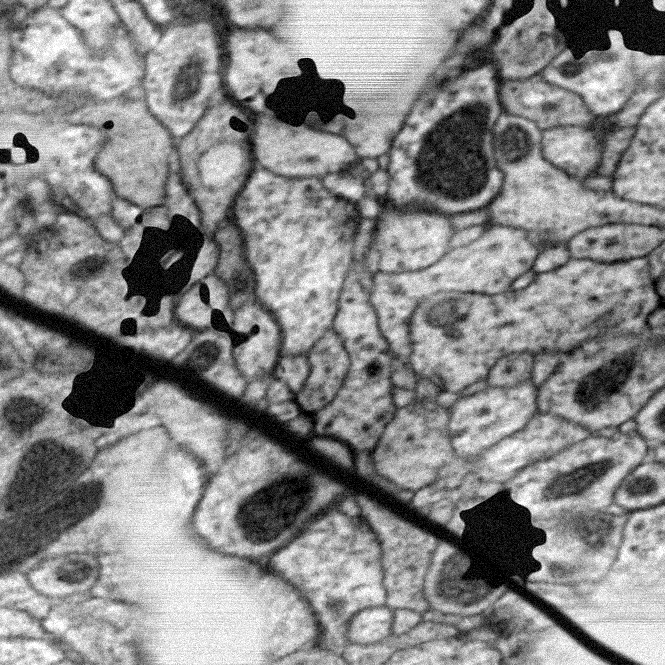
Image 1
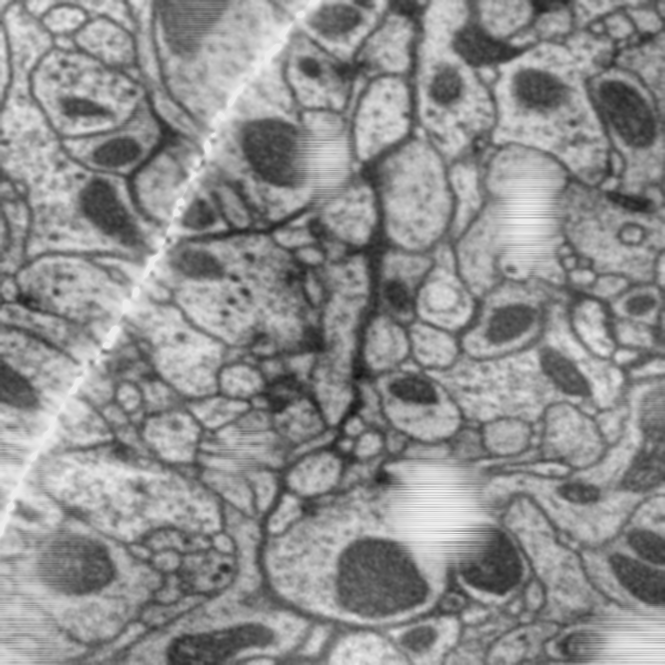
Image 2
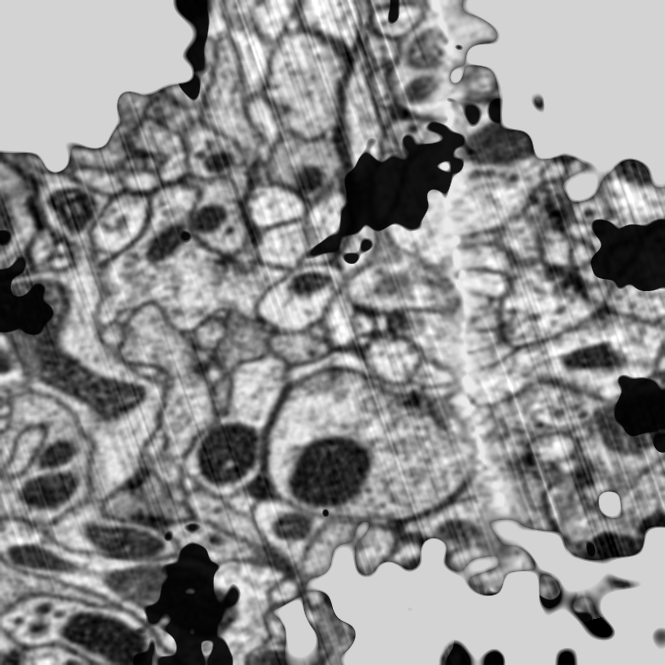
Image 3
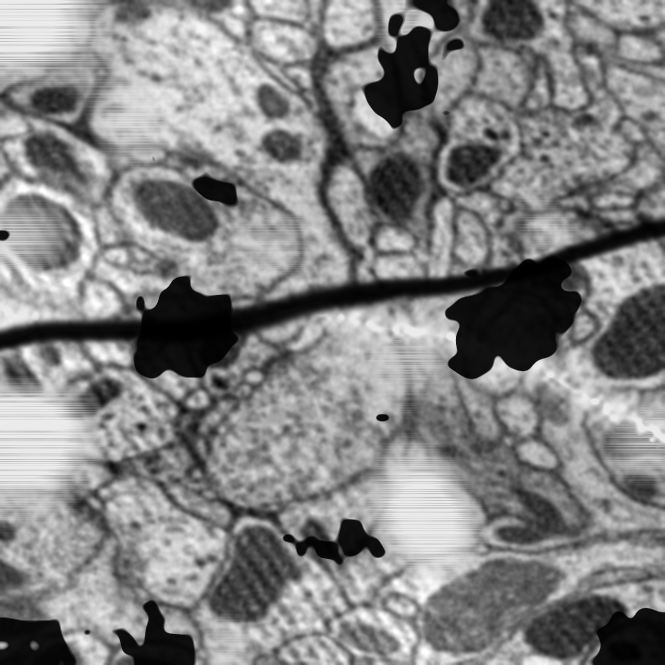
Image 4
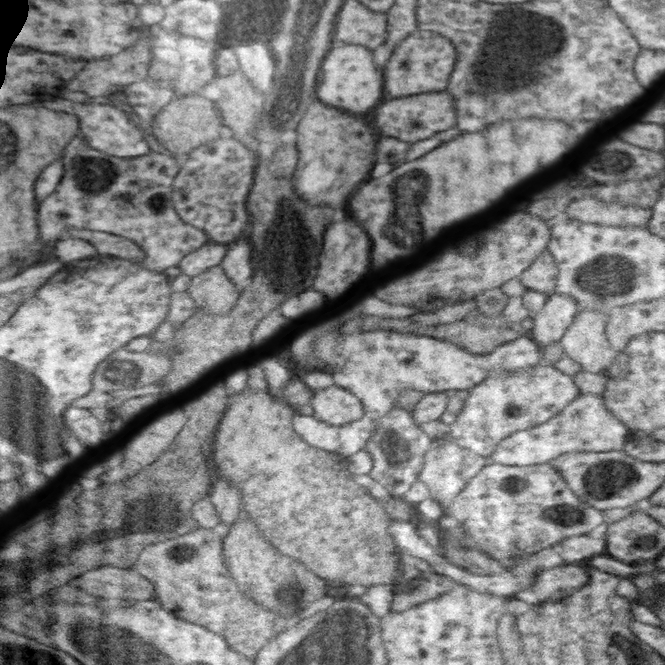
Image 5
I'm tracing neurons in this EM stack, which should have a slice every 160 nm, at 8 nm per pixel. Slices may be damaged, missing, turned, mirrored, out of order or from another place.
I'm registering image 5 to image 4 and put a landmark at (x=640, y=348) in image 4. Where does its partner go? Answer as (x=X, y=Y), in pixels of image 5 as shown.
(x=21, y=428)

